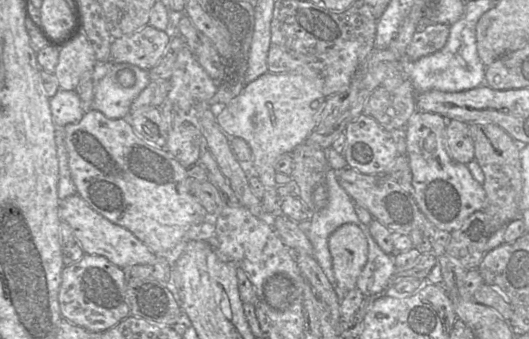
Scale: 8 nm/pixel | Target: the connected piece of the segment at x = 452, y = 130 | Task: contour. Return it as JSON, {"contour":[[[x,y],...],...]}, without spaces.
{"contour":[[[449,119],[445,135],[447,150],[455,161],[467,164],[474,160],[475,148],[469,132],[469,123]]]}

